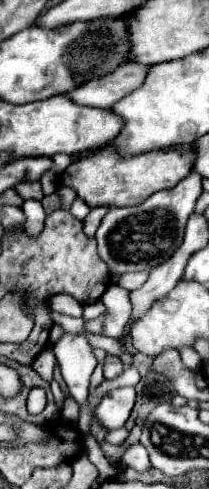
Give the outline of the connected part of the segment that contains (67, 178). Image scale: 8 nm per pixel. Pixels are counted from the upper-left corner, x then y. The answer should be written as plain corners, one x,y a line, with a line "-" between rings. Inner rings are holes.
105,145
95,149
91,155
71,163
61,175
61,185
71,187
89,207
131,207
141,205
155,191
175,187
183,177
191,173
191,165
193,149
189,145
175,145
135,157
121,157
113,151
111,145

